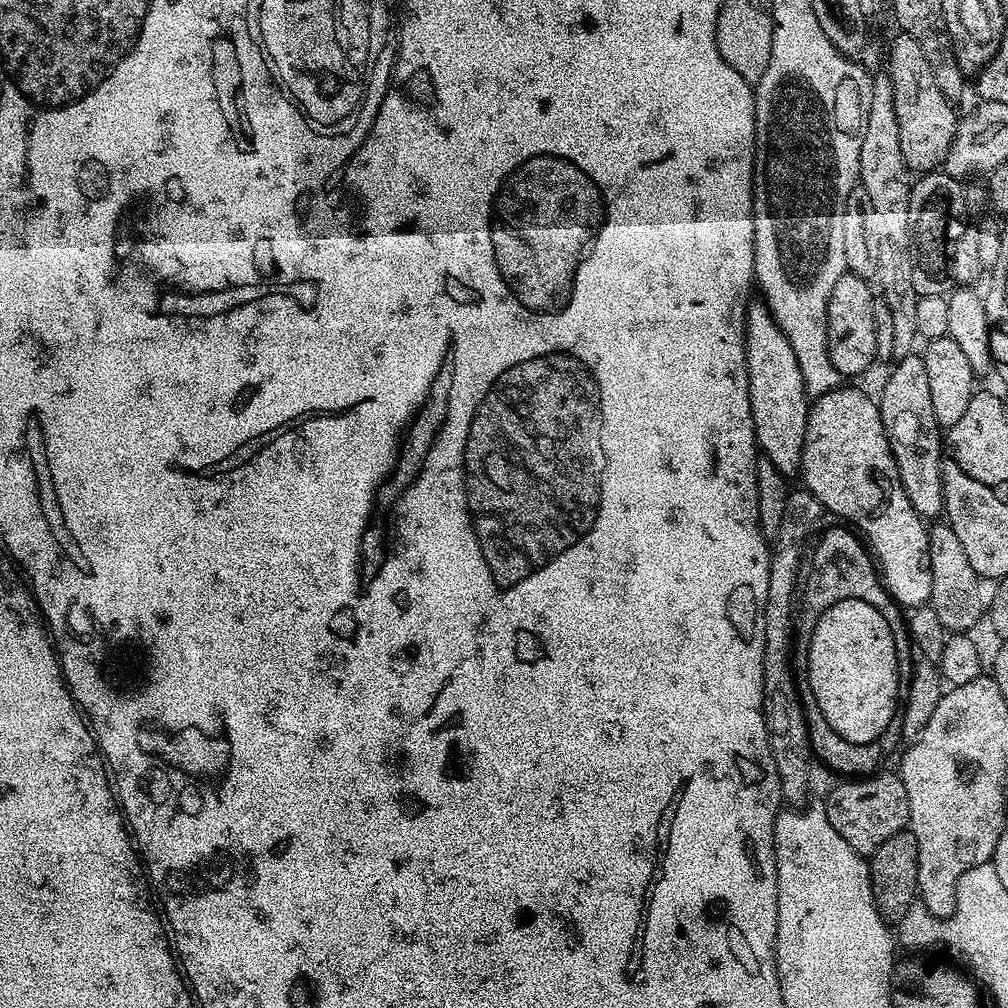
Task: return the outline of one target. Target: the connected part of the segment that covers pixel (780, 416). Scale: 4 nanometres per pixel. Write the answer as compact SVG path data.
M749 303L744 345L757 449L763 459L772 462L785 478L795 477L800 470L800 459L806 442L810 397L804 391L802 370L798 370L794 349L790 347L790 342L786 342L786 334L782 334L778 322L774 322L767 304Z

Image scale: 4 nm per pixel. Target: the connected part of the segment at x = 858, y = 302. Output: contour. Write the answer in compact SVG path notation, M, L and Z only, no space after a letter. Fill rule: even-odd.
M847 271L842 278L838 278L828 299L828 353L834 370L838 370L844 378L866 371L878 360L874 322L876 300L873 285L871 288L868 284L871 283L865 277Z

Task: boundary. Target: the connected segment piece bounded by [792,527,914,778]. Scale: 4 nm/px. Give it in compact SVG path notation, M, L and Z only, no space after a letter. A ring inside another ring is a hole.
M847 527L844 528L830 529L817 542L816 553L812 556L812 569L809 570L808 577L806 577L807 572L803 577L802 595L798 600L798 619L794 624L792 667L800 670L795 673L796 689L800 695L800 705L804 708L813 757L819 763L821 760L826 767L836 770L840 774L846 774L845 777L862 778L875 773L879 769L877 766L884 753L880 749L879 741L874 743L847 742L834 730L834 726L830 726L830 722L826 722L826 718L822 718L822 710L818 710L818 702L814 699L814 690L810 690L808 673L804 671L808 666L808 643L814 634L814 626L823 612L830 606L834 606L834 602L861 600L862 602L870 602L870 606L874 606L874 610L878 610L878 614L882 614L882 618L886 618L886 626L890 626L890 634L894 634L896 657L901 669L911 669L914 648L908 638L908 626L905 617L896 601L892 599L891 594L885 588L884 581L869 549L865 547L861 537L855 531L849 530Z

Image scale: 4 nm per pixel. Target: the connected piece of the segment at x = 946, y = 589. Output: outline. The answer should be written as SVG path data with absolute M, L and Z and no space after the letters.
M936 522L928 528L928 553L930 554L930 574L932 575L932 599L930 606L938 614L942 626L952 634L964 634L979 622L986 612L986 596L980 593L981 577L976 575L958 534L947 522Z

